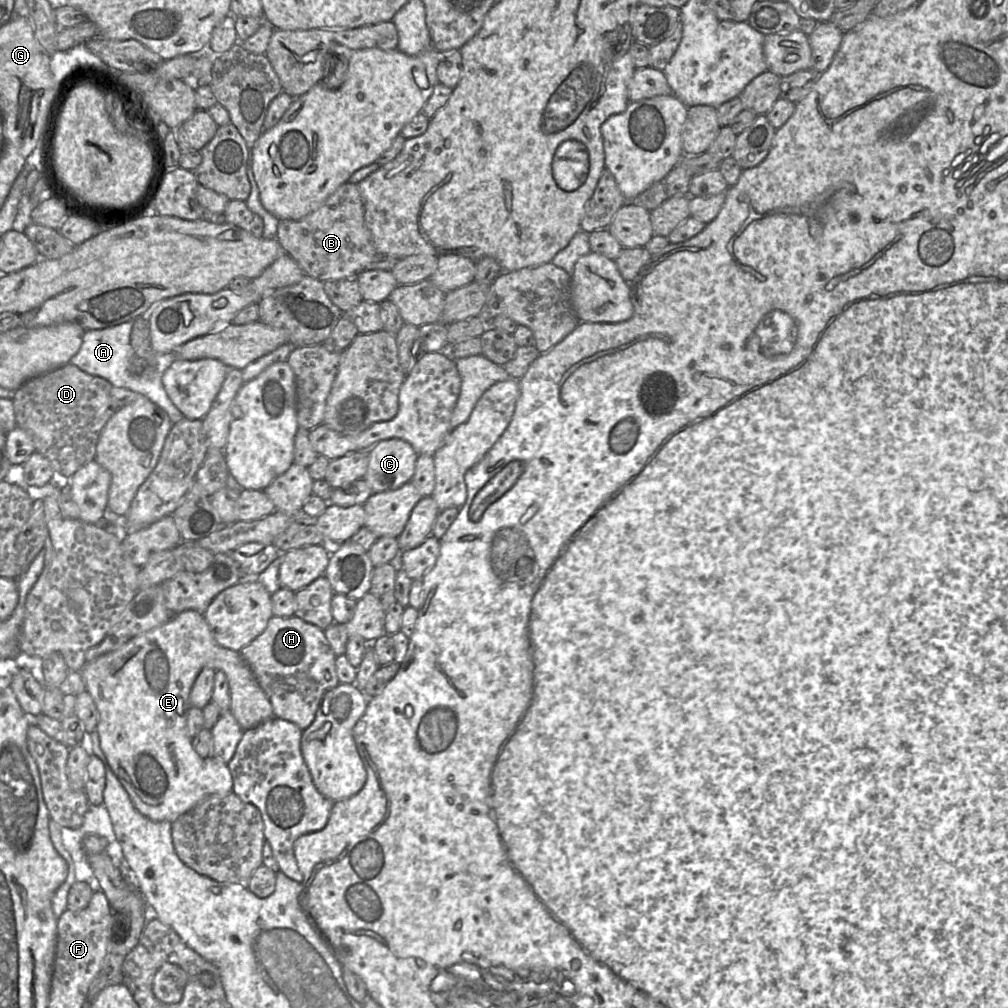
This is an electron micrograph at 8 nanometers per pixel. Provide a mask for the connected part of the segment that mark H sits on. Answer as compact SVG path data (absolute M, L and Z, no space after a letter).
M296 615L273 616L266 629L240 651L269 698L274 716L307 729L315 719L324 694L338 681L334 654L324 631Z

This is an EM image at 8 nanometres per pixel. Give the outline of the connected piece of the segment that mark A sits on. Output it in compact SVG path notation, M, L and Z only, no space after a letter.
M134 320L112 327L86 330L79 351L69 363L87 374L101 377L113 387L126 388L141 394L162 408L169 416L172 424L184 418L183 414L171 402L162 384L162 375L171 362L176 359L174 353L154 354L153 365L148 364L142 373L132 372L132 347L130 335Z

